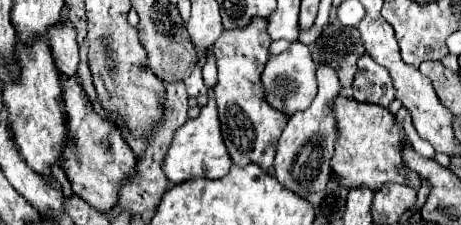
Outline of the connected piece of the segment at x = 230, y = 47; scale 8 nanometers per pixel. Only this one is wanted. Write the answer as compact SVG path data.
M256 18L250 22L248 28L224 30L212 48L218 66L218 84L214 88L214 96L228 154L236 166L258 164L264 172L272 168L274 150L282 134L282 126L286 126L288 122L286 114L266 106L266 100L262 98L260 74L262 66L270 58L270 42L272 40L266 34L266 20Z

